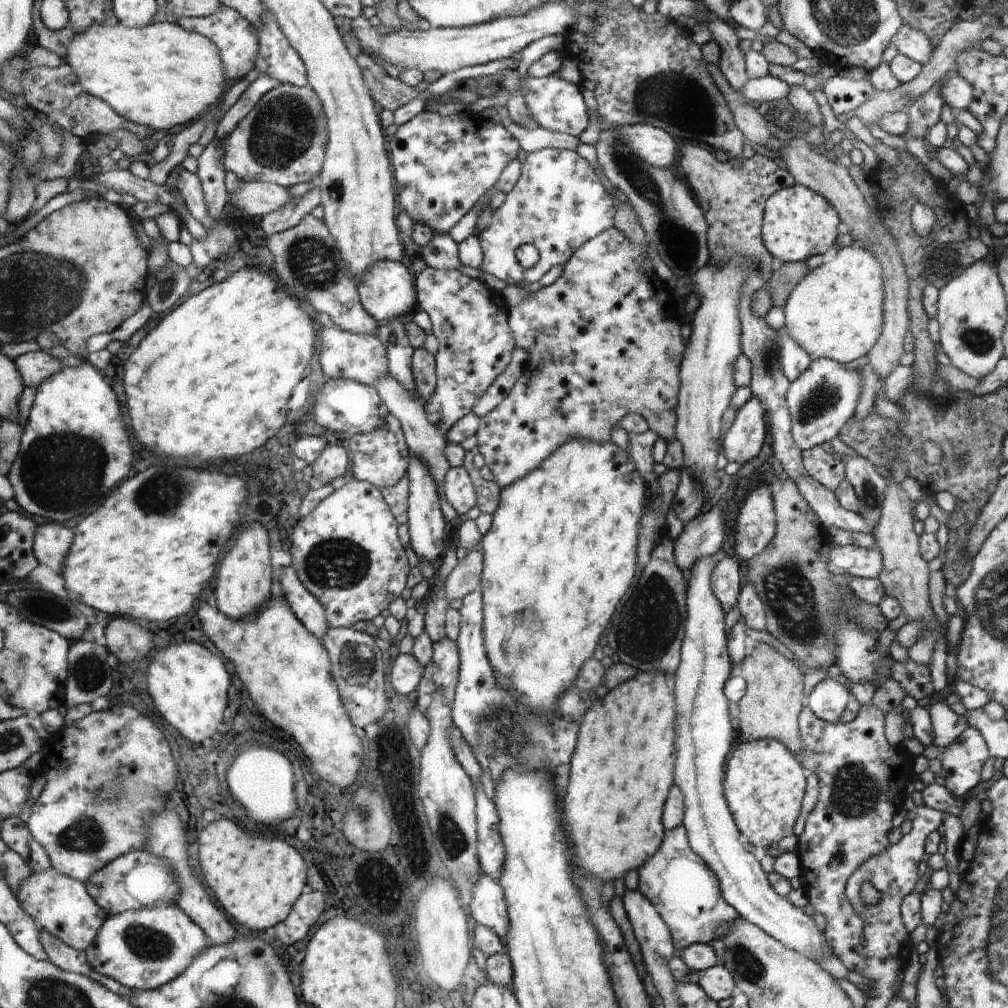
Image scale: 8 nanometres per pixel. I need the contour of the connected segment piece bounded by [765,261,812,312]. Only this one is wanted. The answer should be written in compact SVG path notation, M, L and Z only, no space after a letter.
M805 261L795 263L783 263L773 270L773 276L766 282L766 288L769 290L772 308L780 312L786 306L792 292L797 288L812 269Z

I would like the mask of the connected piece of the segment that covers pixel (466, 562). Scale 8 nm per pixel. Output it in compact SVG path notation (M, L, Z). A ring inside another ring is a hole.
M468 551L448 574L444 583L444 596L449 602L454 598L464 598L467 594L480 590L483 567L483 554Z

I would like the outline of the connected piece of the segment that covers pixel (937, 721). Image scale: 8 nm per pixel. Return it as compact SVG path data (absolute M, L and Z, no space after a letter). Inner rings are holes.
M934 702L929 708L929 715L934 722L934 745L947 748L956 741L964 729L969 726L967 718L958 715L949 707L949 703Z

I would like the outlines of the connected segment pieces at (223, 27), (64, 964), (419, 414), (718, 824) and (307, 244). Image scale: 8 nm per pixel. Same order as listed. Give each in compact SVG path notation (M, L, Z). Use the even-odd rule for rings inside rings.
M226 5L215 15L209 17L182 17L179 23L189 31L202 33L218 43L233 83L234 80L238 81L245 77L254 68L258 50L257 30L235 8Z
M41 930L41 932L42 942L50 955L50 961L65 971L72 971L93 978L95 981L107 986L110 990L122 995L125 999L131 1000L134 990L124 986L108 975L99 973L90 962L87 951L79 951L50 931Z
M390 374L384 379L381 379L374 388L385 402L388 414L394 415L400 421L411 458L418 459L424 463L431 477L437 483L437 495L441 501L441 513L445 518L447 526L452 528L452 524L458 520L459 514L445 497L445 477L450 470L450 466L449 459L446 456L448 442L443 435L444 432L430 422L428 415L425 413L424 403L418 402L416 396L409 393L405 387Z
M706 557L694 566L693 579L687 587L687 623L685 635L681 646L681 657L676 674L676 698L675 698L675 746L677 749L674 776L676 786L683 794L683 821L682 826L688 831L689 845L693 851L702 857L706 864L714 870L719 878L721 893L730 906L738 911L740 918L761 927L766 934L785 943L786 947L798 951L806 958L821 964L822 957L828 957L833 950L825 937L824 931L820 931L812 919L802 907L794 906L787 897L779 895L769 883L767 874L762 870L760 861L756 860L752 853L744 848L744 844L738 840L740 831L732 818L729 805L725 799L724 764L726 756L730 754L730 742L732 742L732 726L730 726L730 713L728 710L728 698L724 694L726 679L730 676L730 663L726 652L726 626L724 626L724 611L717 595L713 593L712 574L717 568L718 560Z
M306 215L296 226L268 236L267 245L273 256L273 268L298 298L308 301L314 310L328 314L343 331L376 334L376 319L361 305L358 280L347 269L337 239L322 219Z

